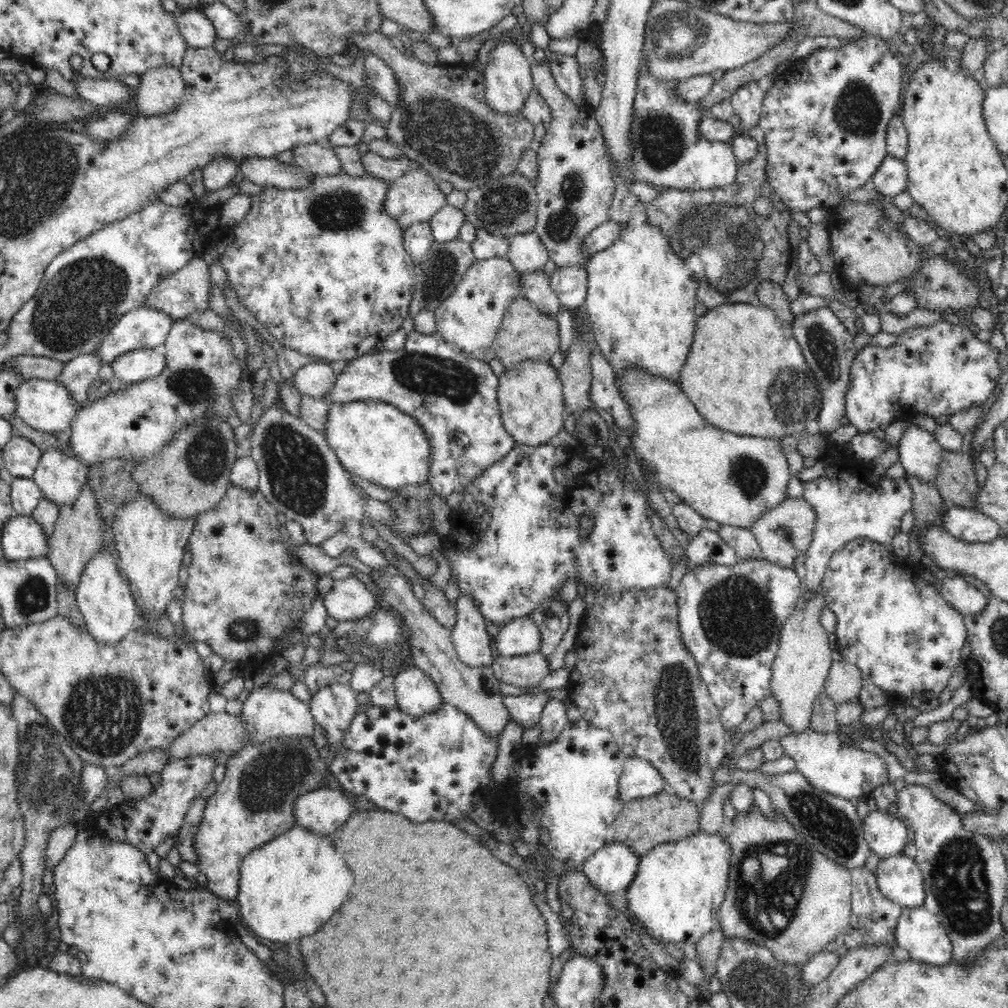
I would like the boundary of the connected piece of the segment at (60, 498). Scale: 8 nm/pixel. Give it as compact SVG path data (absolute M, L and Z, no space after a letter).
M63 450L42 452L33 474L43 498L58 505L72 507L87 484L86 467L78 458L68 456Z

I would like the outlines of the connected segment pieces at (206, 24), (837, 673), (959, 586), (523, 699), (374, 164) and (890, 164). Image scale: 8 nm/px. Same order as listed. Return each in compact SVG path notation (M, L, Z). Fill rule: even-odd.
M202 6L178 11L175 17L177 28L190 48L214 47L217 40L215 27L206 17Z
M847 660L834 661L823 687L823 692L838 707L857 698L863 687L862 673L855 664L850 664Z
M962 576L946 577L938 585L947 603L963 616L978 614L986 606L986 596Z
M544 691L538 694L525 694L519 696L502 696L503 703L513 718L522 728L523 732L532 729L540 720L543 708L550 700Z
M366 152L366 154L362 154L361 158L368 175L388 183L398 180L400 176L404 176L410 170L417 170L419 167L404 155L400 158L383 158L372 152Z
M887 155L871 177L875 189L884 197L898 196L907 190L908 173L904 160Z

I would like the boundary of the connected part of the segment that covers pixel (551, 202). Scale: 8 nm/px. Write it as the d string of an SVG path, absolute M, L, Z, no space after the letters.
M534 60L531 62L533 87L546 99L552 109L552 122L547 127L547 133L539 144L537 158L539 161L539 175L535 187L539 205L537 210L537 223L535 232L539 235L542 244L547 248L549 259L557 264L557 268L566 266L579 266L587 268L589 258L586 253L584 238L598 228L606 219L616 190L616 181L613 174L612 159L607 156L604 137L600 134L598 124L581 126L580 108L568 96L562 93L554 76L551 74L549 62Z

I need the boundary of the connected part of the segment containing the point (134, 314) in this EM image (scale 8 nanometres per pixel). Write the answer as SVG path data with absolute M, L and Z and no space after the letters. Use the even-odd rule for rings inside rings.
M148 305L135 308L114 324L96 353L100 355L102 364L111 364L125 352L156 348L167 339L174 323L175 319L170 315Z

